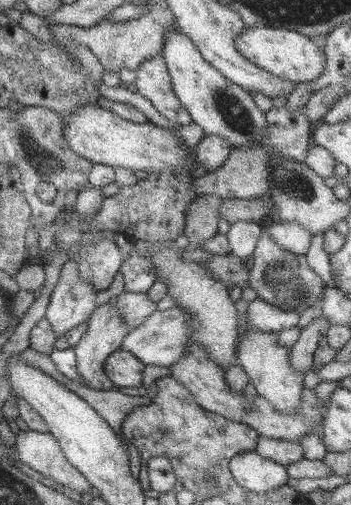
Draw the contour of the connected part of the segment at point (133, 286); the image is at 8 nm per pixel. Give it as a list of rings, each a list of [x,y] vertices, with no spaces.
[[[133,250],[122,261],[121,272],[124,275],[126,292],[148,293],[157,280],[157,268],[152,259]]]

